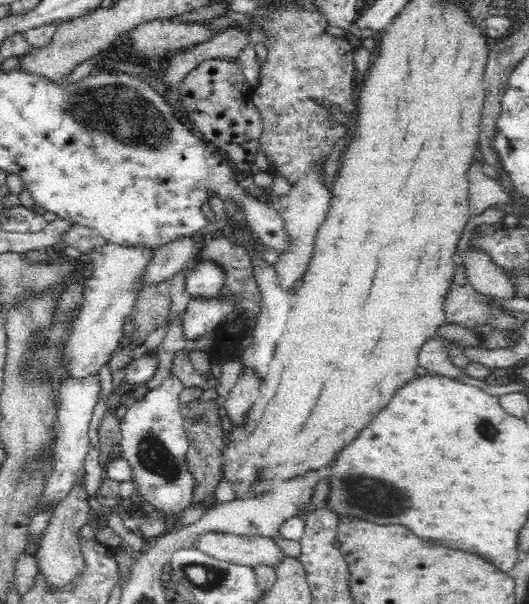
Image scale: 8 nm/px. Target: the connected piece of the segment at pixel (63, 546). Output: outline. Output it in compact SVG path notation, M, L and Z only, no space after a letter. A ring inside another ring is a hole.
M84 464L76 471L76 479L72 483L72 489L68 491L61 502L55 507L54 513L49 520L47 528L42 533L39 548L34 555L37 559L37 567L42 567L43 574L47 575L54 584L69 583L78 571L81 571L83 563L80 557L80 542L76 542L79 537L79 529L89 524L91 507L88 505L88 497L84 489L84 481L81 475L84 475Z

